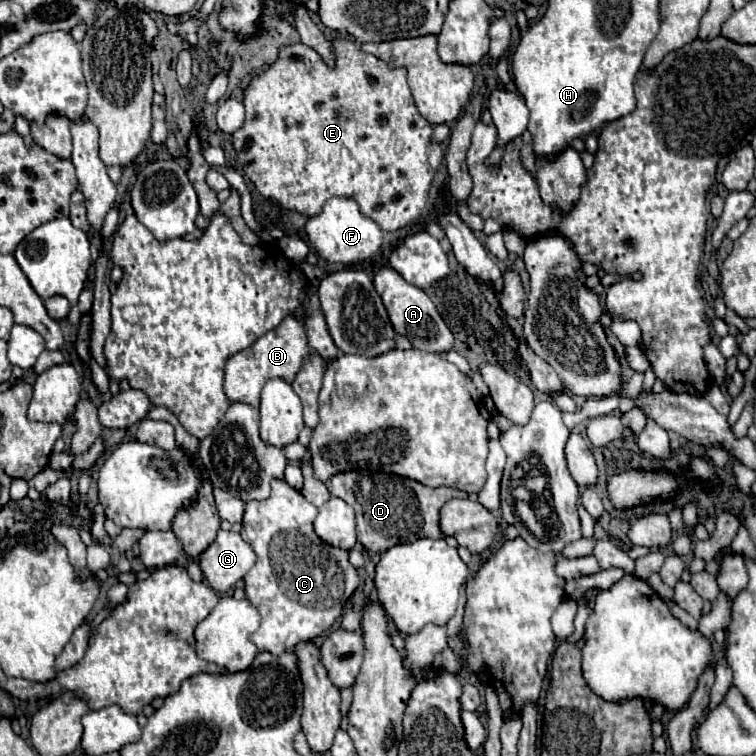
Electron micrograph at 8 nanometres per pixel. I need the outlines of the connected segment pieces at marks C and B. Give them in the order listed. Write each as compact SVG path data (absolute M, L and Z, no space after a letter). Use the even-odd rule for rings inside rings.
M271 482L271 496L263 502L251 500L245 506L241 538L253 548L257 554L257 562L245 574L245 598L251 606L255 606L261 614L259 628L251 634L251 642L259 648L259 652L271 652L281 656L285 652L295 652L297 644L311 642L325 632L331 630L333 622L341 616L345 602L359 586L357 570L349 562L349 552L325 544L313 530L313 520L317 516L317 508L309 504L301 492L293 490L287 482Z
M285 318L275 330L267 332L255 344L237 352L235 356L227 360L225 380L223 380L223 390L225 390L227 400L243 402L253 408L259 408L259 394L265 382L271 378L281 378L291 384L307 354L309 354L309 344L307 344L305 326L301 322L295 322L295 318Z

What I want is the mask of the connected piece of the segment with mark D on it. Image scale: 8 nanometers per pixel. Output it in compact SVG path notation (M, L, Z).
M343 472L329 478L327 488L331 496L343 498L349 506L355 508L357 514L357 540L373 552L385 552L387 548L407 542L411 536L415 538L441 538L439 530L439 510L451 498L467 498L467 492L453 488L429 488L421 482L401 478L395 474L359 474L359 472Z

